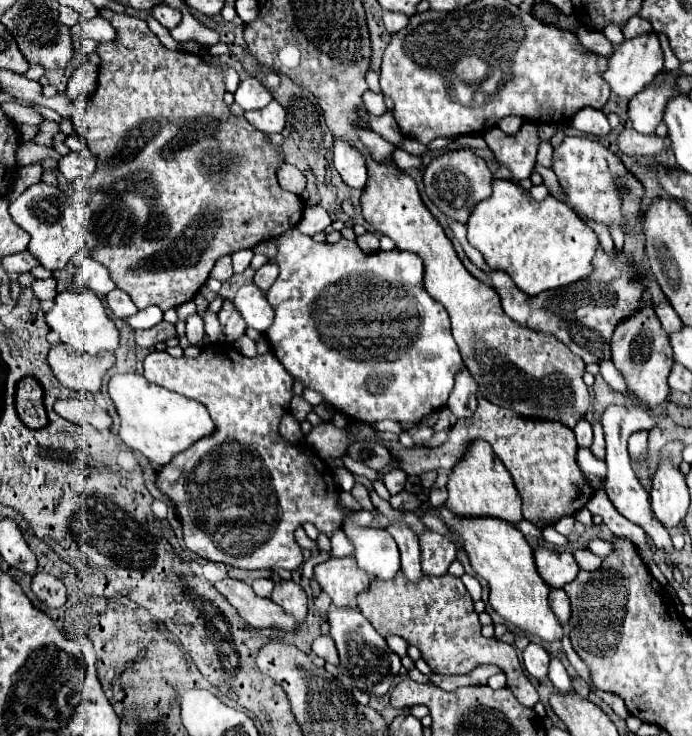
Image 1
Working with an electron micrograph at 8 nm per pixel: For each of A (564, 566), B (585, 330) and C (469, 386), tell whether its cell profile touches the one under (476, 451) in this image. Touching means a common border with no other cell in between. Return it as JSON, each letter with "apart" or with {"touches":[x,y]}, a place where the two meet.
{"A":"apart","B":"apart","C":"apart"}

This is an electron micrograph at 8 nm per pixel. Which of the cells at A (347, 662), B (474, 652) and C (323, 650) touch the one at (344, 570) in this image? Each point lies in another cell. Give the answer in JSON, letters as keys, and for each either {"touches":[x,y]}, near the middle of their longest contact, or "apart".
{"A":{"touches":[343,606]},"B":{"touches":[361,592]},"C":"apart"}

